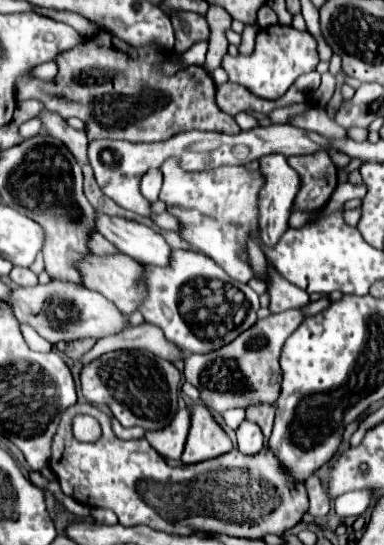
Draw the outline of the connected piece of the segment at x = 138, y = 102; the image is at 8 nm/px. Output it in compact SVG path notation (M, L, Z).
M100 29L90 39L84 39L82 45L74 49L62 51L54 63L58 65L58 75L54 81L40 81L28 77L28 73L16 83L16 97L18 99L38 99L44 103L46 109L60 113L64 119L78 117L84 121L84 129L90 141L94 139L122 139L130 143L154 143L166 141L182 131L200 129L200 131L218 131L218 133L238 133L240 127L236 125L232 115L226 115L214 105L214 81L206 69L200 65L190 65L174 75L160 73L162 63L176 59L178 53L158 53L158 49L134 49L126 45L126 41L118 41L106 29Z

